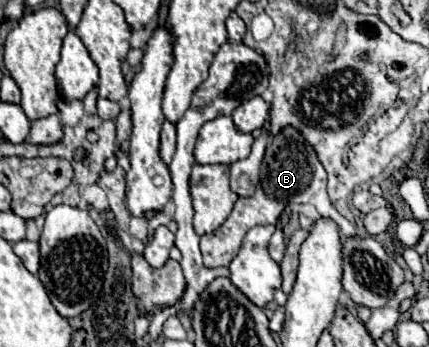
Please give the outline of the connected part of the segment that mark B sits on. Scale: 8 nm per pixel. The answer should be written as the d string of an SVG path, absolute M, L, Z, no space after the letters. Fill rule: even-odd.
M285 126L279 134L271 136L265 158L263 158L263 168L265 168L265 172L261 172L261 182L257 186L255 194L249 198L239 198L233 206L233 212L219 226L219 229L200 237L200 250L205 268L229 266L241 248L241 242L243 242L247 230L251 230L257 224L275 224L289 204L313 204L321 216L327 216L339 224L343 238L357 236L357 232L349 224L349 220L343 218L333 208L333 204L327 196L327 190L325 190L327 172L325 172L323 164L319 162L315 148L309 146L309 142L303 138L303 134L297 128Z

